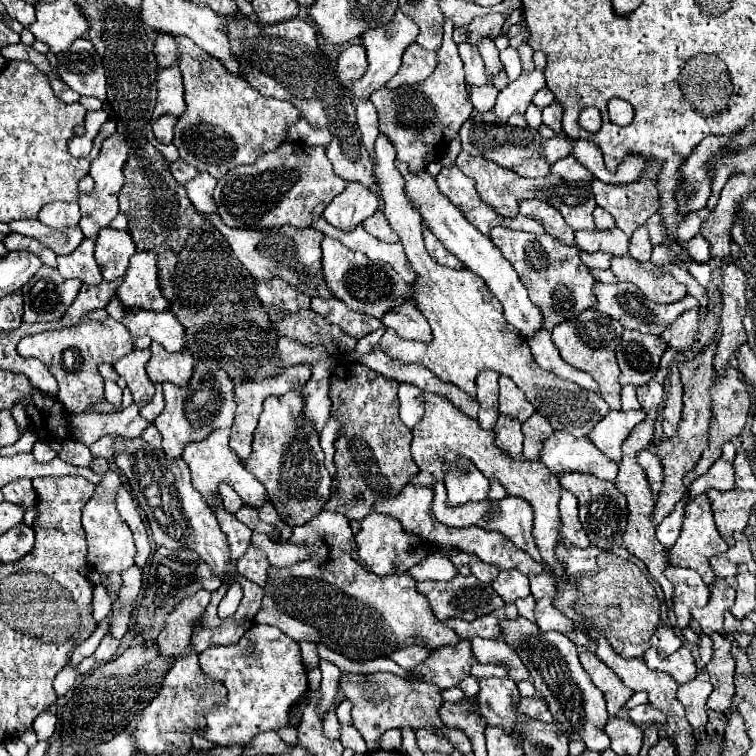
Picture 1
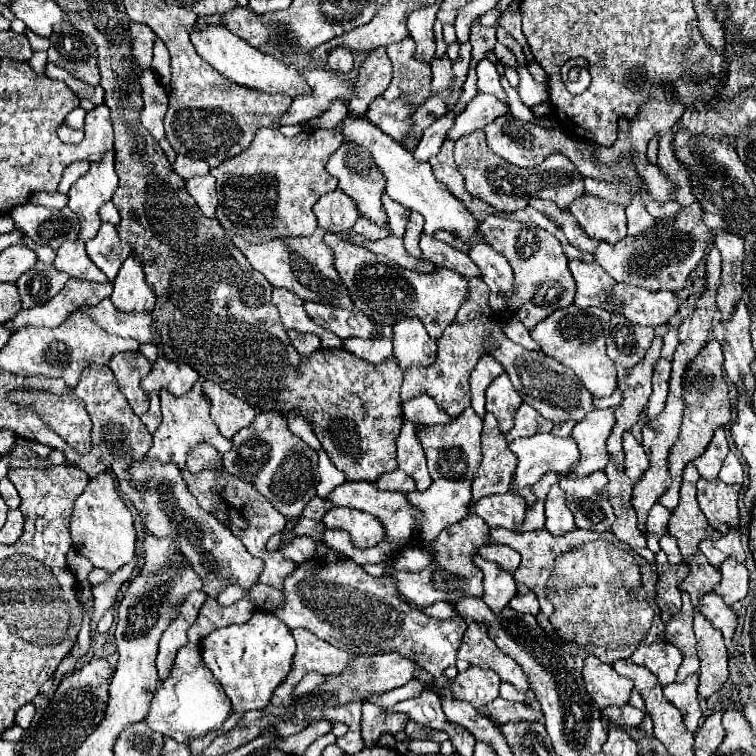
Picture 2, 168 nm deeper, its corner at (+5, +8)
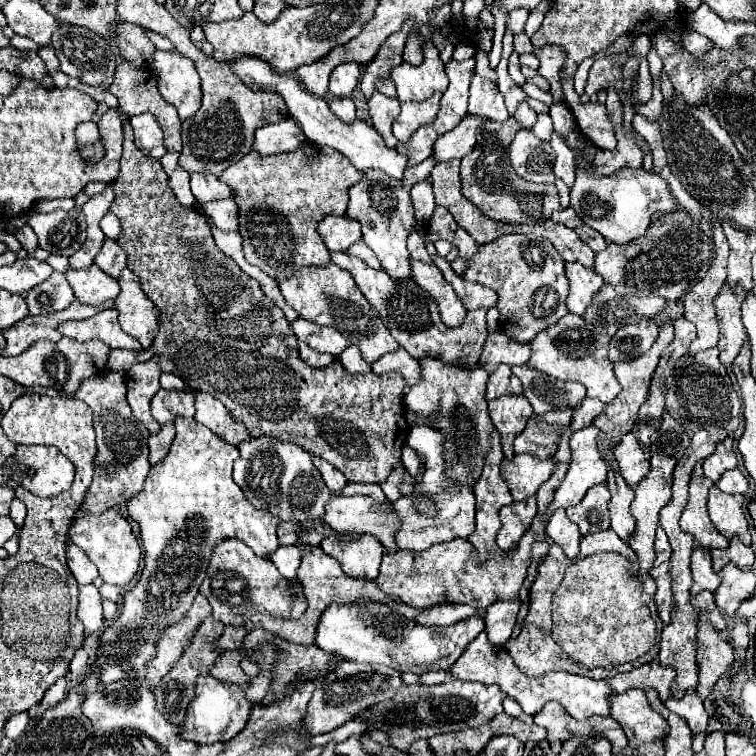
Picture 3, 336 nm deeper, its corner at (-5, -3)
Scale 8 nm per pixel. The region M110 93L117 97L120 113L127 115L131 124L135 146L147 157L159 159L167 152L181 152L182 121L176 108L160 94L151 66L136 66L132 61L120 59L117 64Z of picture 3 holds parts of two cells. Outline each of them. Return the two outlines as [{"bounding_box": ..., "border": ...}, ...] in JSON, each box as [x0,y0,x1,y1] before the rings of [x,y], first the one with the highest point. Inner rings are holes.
[{"bounding_box":[110,59,182,152],"border":[[[120,59],[117,64],[113,83],[110,85],[110,93],[117,97],[120,107],[120,113],[132,118],[134,115],[144,112],[154,115],[158,125],[162,128],[164,134],[164,147],[167,152],[181,152],[181,127],[182,121],[176,111],[176,108],[160,94],[157,80],[151,66],[136,66],[132,61]]]},{"bounding_box":[128,113,167,159],"border":[[[141,113],[128,118],[131,124],[135,146],[147,157],[159,159],[167,153],[164,147],[164,134],[158,121],[151,113]]]}]

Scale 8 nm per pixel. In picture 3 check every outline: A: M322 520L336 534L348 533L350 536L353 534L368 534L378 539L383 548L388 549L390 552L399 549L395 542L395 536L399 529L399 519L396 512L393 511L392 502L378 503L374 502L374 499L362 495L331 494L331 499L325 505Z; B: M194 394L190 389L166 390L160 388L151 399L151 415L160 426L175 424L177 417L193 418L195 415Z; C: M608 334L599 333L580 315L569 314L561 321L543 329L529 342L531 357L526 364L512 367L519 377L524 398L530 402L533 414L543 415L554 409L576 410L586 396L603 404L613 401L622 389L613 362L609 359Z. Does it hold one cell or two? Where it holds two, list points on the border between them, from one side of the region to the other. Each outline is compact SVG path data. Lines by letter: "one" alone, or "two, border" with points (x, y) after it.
A: one
B: one
C: two, border (524, 364), (556, 379), (576, 380), (583, 386), (587, 395)

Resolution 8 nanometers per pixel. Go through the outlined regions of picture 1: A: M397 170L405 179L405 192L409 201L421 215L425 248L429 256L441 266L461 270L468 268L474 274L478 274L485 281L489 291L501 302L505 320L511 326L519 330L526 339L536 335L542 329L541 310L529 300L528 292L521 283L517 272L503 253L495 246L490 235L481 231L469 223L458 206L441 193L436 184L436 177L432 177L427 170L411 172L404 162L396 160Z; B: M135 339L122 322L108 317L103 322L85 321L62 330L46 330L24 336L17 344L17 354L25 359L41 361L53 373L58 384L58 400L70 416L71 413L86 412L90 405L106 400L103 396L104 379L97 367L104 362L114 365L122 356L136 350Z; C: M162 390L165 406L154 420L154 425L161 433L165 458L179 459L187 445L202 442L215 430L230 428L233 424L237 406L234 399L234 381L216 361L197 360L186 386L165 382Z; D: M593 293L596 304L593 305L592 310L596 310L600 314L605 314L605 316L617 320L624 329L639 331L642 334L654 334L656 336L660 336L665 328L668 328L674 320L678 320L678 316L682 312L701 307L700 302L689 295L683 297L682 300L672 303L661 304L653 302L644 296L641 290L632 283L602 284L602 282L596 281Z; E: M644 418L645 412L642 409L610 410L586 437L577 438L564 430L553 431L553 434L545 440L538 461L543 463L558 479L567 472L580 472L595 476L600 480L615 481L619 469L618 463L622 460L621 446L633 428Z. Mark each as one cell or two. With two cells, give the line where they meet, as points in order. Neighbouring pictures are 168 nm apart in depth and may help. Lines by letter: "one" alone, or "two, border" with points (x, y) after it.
A: two, border (424, 227), (445, 248), (466, 267)
B: one
C: one
D: one
E: two, border (586, 436), (601, 452), (617, 463)

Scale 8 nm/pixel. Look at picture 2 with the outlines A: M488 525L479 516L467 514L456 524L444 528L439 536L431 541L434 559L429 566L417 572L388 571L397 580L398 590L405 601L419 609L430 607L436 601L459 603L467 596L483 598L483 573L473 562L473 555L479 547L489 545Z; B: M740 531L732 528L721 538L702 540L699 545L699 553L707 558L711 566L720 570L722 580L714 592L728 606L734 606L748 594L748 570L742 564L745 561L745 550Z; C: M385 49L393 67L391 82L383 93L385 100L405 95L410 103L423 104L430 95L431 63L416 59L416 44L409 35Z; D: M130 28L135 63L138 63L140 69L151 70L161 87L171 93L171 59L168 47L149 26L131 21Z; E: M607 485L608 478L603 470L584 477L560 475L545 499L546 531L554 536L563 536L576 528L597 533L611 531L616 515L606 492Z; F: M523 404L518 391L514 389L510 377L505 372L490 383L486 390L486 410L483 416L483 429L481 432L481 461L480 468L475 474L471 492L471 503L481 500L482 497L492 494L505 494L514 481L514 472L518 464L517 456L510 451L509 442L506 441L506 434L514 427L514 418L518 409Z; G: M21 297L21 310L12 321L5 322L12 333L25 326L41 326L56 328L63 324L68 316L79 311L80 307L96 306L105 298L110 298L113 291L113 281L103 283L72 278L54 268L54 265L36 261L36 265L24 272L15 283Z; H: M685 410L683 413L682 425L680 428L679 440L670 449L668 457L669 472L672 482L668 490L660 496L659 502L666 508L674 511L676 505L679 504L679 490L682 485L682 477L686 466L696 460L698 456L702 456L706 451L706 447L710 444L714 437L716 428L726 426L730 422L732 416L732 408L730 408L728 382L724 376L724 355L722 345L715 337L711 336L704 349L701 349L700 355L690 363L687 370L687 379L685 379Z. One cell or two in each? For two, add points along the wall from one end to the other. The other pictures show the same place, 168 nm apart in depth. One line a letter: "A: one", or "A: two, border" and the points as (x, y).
A: one
B: two, border (741, 562), (735, 557), (729, 556), (719, 566), (719, 569)
C: one
D: two, border (156, 36), (152, 52), (149, 68)
E: two, border (557, 483), (564, 493), (565, 503), (571, 511), (577, 527)
F: two, border (487, 412), (489, 411), (493, 415), (497, 426), (505, 434)
G: two, border (71, 277), (45, 303), (21, 309)
H: one

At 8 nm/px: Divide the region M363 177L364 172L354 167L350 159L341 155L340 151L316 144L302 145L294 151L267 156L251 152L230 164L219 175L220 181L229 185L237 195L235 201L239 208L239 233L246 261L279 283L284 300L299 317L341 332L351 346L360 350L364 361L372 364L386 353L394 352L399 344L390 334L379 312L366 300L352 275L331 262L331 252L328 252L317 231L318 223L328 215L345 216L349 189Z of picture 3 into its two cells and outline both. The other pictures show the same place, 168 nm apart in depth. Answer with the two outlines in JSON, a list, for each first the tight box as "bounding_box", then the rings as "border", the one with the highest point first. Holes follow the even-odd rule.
[{"bounding_box":[219,145,364,284],"border":[[[302,145],[287,153],[243,155],[219,175],[235,191],[239,233],[246,261],[279,284],[303,267],[326,267],[331,252],[318,234],[318,223],[328,215],[345,216],[349,189],[364,177],[350,159],[331,147]]]},{"bounding_box":[279,263,399,363],"border":[[[334,263],[326,267],[303,267],[294,276],[279,284],[280,292],[299,317],[322,327],[333,327],[344,336],[351,346],[357,347],[364,361],[374,363],[388,352],[399,347],[382,321],[379,312],[356,285],[352,275],[340,270]]]}]

